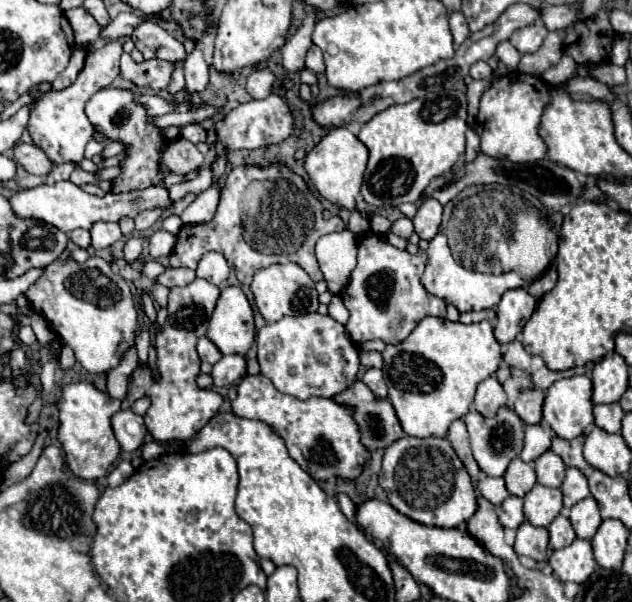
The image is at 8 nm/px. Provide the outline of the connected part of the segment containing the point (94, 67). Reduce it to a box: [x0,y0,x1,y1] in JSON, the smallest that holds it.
[28,40,122,164]

